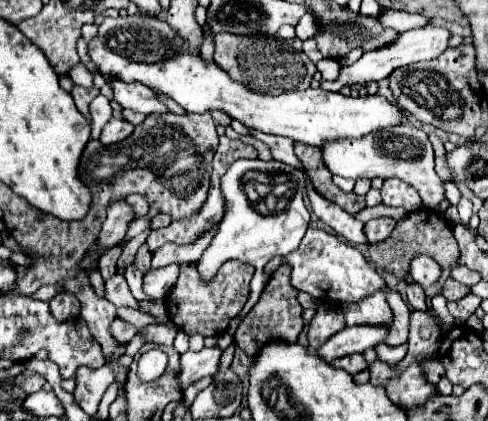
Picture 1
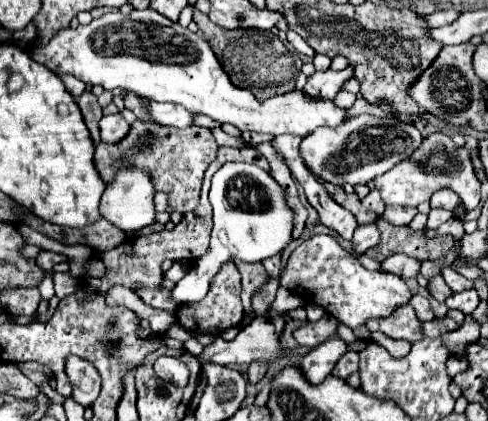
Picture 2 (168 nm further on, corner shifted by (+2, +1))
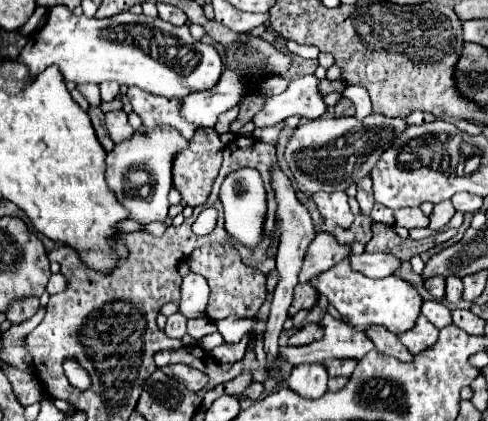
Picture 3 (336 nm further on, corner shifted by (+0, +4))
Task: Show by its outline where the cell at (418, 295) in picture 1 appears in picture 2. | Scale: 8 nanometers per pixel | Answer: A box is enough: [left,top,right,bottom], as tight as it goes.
[409,295,435,321]

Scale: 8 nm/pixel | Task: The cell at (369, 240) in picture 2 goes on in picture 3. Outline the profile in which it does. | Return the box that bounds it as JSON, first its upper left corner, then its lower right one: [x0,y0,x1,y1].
[299,232,351,284]

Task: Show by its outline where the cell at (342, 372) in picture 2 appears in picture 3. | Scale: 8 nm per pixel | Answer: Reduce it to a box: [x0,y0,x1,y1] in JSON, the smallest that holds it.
[323,360,357,378]

